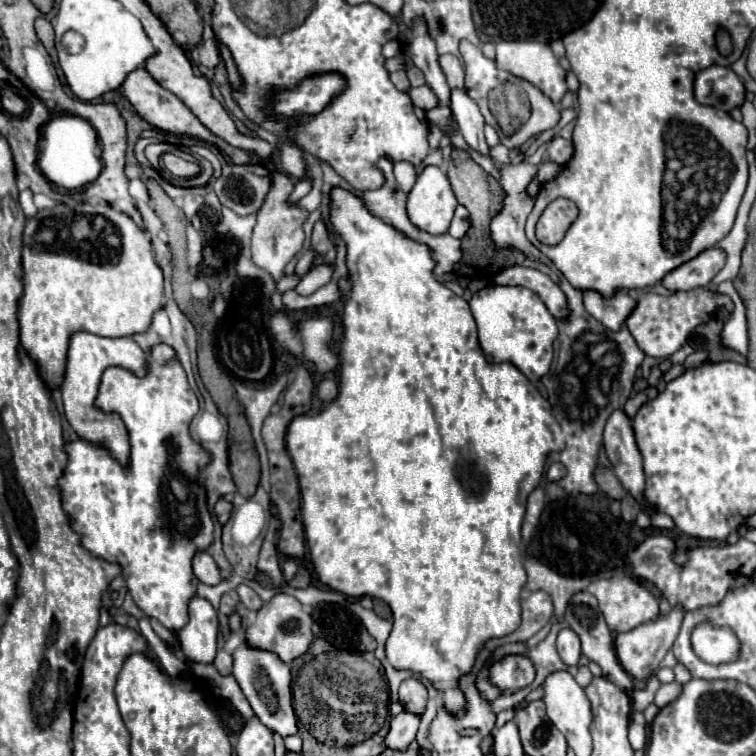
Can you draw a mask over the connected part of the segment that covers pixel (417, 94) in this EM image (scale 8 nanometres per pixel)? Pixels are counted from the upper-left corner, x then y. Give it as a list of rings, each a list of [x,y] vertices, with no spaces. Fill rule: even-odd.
[[[426,85],[416,87],[416,89],[412,87],[408,95],[412,97],[412,103],[414,103],[416,107],[424,109],[424,111],[428,111],[428,109],[432,109],[432,107],[436,105],[436,95],[434,95],[432,91],[430,91],[430,95],[428,95],[428,87],[426,87]],[[428,99],[430,99],[430,103],[428,103]]]

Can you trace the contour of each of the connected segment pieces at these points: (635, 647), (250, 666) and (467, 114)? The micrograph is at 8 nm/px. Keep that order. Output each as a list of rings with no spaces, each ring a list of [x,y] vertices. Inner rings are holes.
[[[672,607],[670,615],[666,615],[666,617],[660,615],[656,621],[644,623],[644,625],[640,625],[640,627],[628,631],[628,633],[620,633],[616,637],[616,641],[618,641],[618,661],[624,667],[624,671],[628,675],[632,675],[634,679],[648,679],[660,667],[662,659],[670,651],[670,647],[676,639],[676,633],[680,631],[682,617],[684,617],[684,611],[680,607]]]
[[[242,637],[240,647],[232,653],[234,659],[234,679],[238,681],[242,693],[246,695],[250,707],[254,709],[256,717],[270,727],[272,731],[280,733],[282,737],[294,735],[298,731],[296,727],[296,715],[292,709],[292,691],[290,691],[290,669],[276,657],[276,653],[268,653],[266,649],[248,649],[248,643]]]
[[[460,89],[452,91],[452,113],[458,123],[458,131],[466,139],[466,143],[480,155],[488,157],[490,149],[488,143],[484,141],[484,125],[486,125],[484,117],[478,105],[466,95],[466,91]]]

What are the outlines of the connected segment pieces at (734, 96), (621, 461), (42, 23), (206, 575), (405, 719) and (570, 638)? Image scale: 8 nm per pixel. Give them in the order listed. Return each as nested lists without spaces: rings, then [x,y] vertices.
[[[712,65],[696,75],[694,95],[700,105],[732,113],[734,109],[744,105],[746,87],[730,67]]]
[[[616,409],[616,413],[612,413],[606,421],[604,449],[624,489],[632,493],[632,497],[648,511],[648,503],[642,497],[642,489],[644,489],[642,457],[636,447],[630,417],[622,409]]]
[[[40,17],[36,19],[36,33],[38,33],[38,39],[42,41],[42,45],[46,47],[48,53],[56,53],[56,47],[54,47],[54,27],[48,19]]]
[[[198,553],[192,561],[192,567],[194,567],[194,575],[206,585],[218,585],[222,581],[220,569],[218,569],[216,561],[212,559],[212,555],[208,555],[208,553]]]
[[[404,711],[392,717],[390,733],[386,735],[386,745],[390,749],[406,749],[416,739],[420,721],[422,721],[422,715],[416,717],[416,713],[404,713]]]
[[[562,629],[558,633],[558,655],[566,667],[578,667],[580,661],[580,639],[572,629]]]

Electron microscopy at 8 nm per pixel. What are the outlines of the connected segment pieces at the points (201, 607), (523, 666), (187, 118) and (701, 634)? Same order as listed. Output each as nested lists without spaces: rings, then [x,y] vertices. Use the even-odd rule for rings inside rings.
[[[194,595],[188,603],[190,621],[178,631],[182,651],[188,659],[200,663],[212,663],[216,657],[216,637],[218,637],[218,617],[216,609],[208,599]]]
[[[504,655],[490,665],[490,683],[496,685],[502,695],[512,695],[528,685],[536,677],[534,663],[528,655]]]
[[[140,67],[140,69],[134,69],[126,79],[124,79],[124,85],[122,85],[122,93],[128,97],[128,101],[134,105],[134,109],[140,113],[142,119],[146,119],[150,125],[162,129],[162,131],[168,131],[168,133],[182,133],[182,135],[190,135],[190,137],[198,137],[202,141],[208,141],[208,143],[214,143],[224,155],[228,155],[232,159],[232,163],[236,165],[244,165],[250,161],[250,155],[244,151],[244,149],[236,149],[232,145],[228,145],[224,139],[216,137],[210,129],[206,129],[198,117],[172,93],[168,93],[164,87],[160,87],[152,75]]]
[[[702,623],[692,633],[692,647],[702,661],[718,665],[724,661],[734,661],[740,643],[730,629]]]

